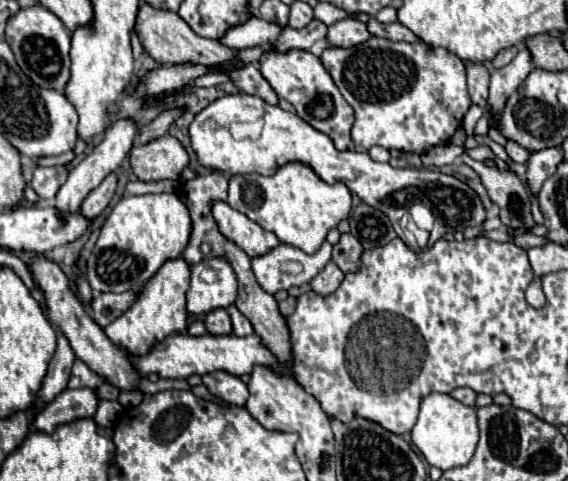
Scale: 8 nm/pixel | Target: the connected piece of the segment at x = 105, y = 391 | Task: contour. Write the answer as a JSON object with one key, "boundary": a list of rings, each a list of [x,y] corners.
{"boundary":[[[104,383],[104,385],[96,387],[94,393],[96,393],[100,399],[110,399],[110,401],[116,401],[116,397],[120,395],[120,391],[118,391],[116,387],[112,387],[110,383]]]}

